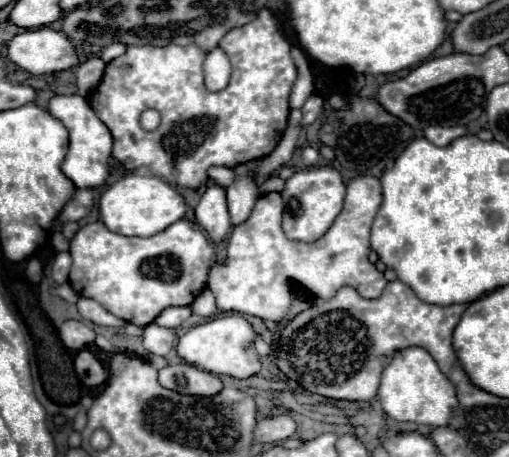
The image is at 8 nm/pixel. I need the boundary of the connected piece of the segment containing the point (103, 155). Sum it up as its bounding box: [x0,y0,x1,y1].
[48,95,112,189]

